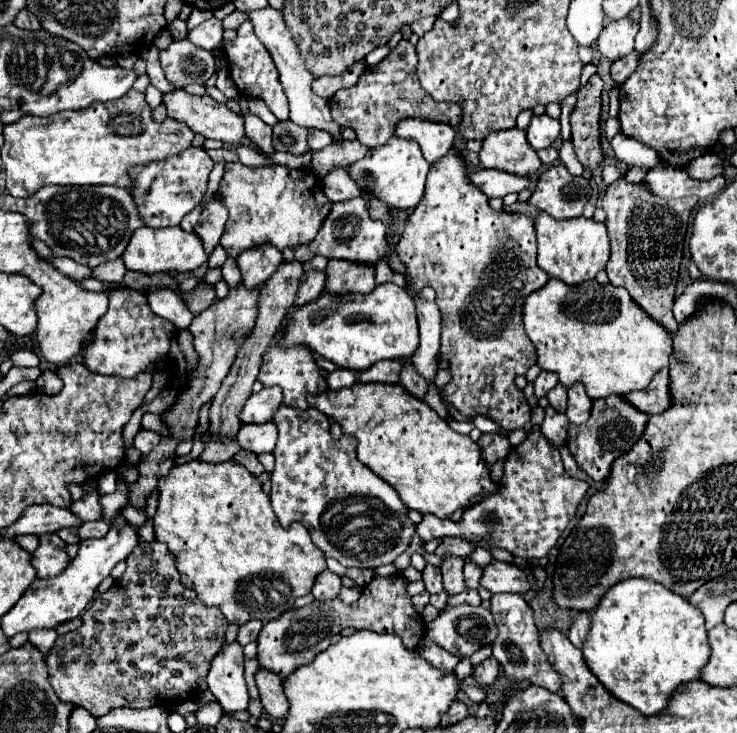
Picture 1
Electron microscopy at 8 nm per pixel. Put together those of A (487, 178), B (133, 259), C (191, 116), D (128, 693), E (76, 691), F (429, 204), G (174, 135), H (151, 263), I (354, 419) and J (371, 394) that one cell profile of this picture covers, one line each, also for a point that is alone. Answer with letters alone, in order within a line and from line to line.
A
B H
C
D E
F
G
I J

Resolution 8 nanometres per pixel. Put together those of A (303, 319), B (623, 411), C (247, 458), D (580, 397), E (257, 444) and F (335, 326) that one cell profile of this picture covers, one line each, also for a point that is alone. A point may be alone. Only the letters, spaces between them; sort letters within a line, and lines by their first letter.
A F
B
C
D
E

